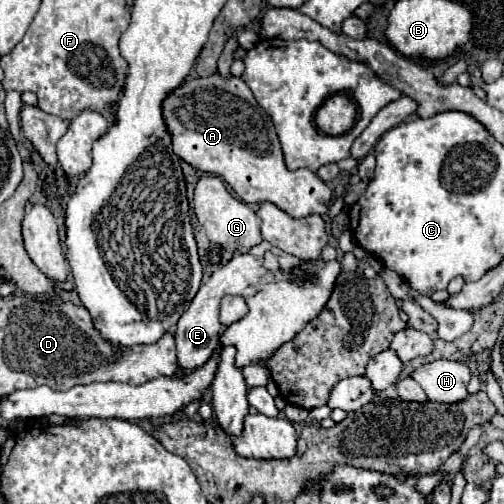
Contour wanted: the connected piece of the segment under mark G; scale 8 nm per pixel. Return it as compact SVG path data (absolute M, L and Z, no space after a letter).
M203 174L195 184L195 198L193 198L193 210L199 218L199 224L205 228L205 234L211 242L219 244L221 248L229 252L251 252L257 244L263 242L261 230L259 230L259 216L255 210L245 204L243 200L237 200L231 196L231 192L225 188L225 182L221 176L215 174Z

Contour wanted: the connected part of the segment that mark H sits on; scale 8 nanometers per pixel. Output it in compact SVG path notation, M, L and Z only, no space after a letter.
M433 360L417 368L411 378L423 388L429 400L455 404L467 398L467 382L471 370L465 362Z

